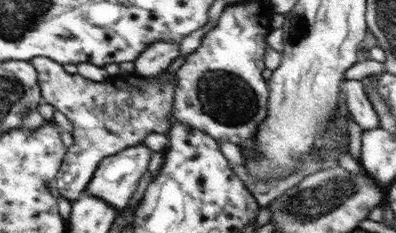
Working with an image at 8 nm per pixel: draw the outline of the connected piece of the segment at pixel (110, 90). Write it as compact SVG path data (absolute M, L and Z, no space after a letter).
M34 57L31 65L36 66L39 74L40 89L43 91L45 103L53 106L55 111L67 116L73 126L73 145L69 147L68 155L59 169L55 191L66 197L71 203L79 200L87 193L87 189L95 176L96 170L109 156L123 152L125 149L143 143L150 133L158 133L167 136L174 121L175 89L177 89L177 77L160 73L155 77L142 77L136 74L120 75L106 82L91 81L81 74L68 74L60 62L48 57Z

